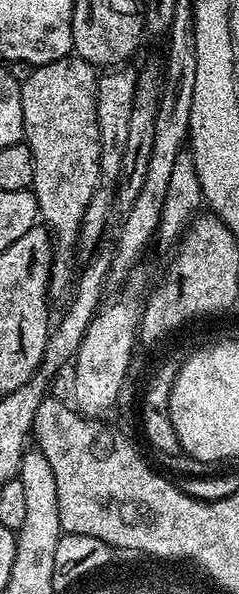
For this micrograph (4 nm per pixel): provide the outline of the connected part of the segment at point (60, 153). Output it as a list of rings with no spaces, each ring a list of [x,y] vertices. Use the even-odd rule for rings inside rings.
[[[70,54],[50,64],[36,65],[31,78],[21,81],[23,126],[25,127],[23,140],[28,144],[31,158],[35,161],[35,178],[31,191],[37,200],[40,219],[53,237],[53,265],[49,275],[49,299],[53,302],[68,301],[74,291],[73,247],[75,249],[78,247],[83,214],[87,214],[87,206],[102,183],[101,143],[97,117],[98,79],[98,69],[87,63],[82,56]]]

